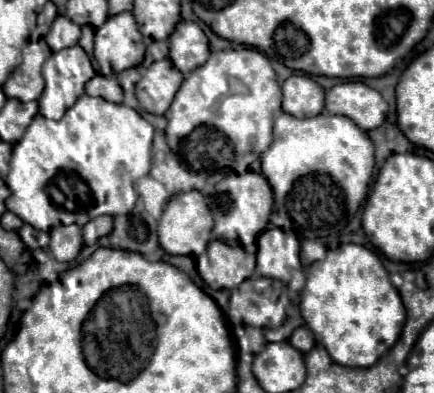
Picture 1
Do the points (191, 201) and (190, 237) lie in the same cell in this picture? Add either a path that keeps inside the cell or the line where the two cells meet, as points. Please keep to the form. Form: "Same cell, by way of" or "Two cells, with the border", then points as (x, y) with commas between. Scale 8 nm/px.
Same cell, by way of (181, 232)

